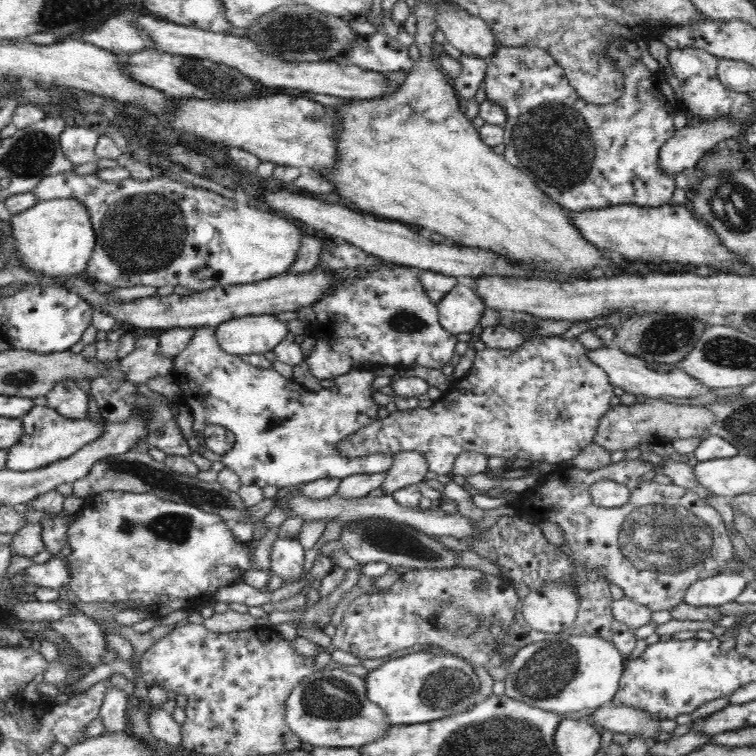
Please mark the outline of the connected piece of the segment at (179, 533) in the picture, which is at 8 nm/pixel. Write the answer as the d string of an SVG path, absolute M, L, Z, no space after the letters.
M117 490L92 494L92 496L86 498L83 511L74 516L74 519L68 526L67 533L67 543L71 548L71 552L67 556L71 569L68 587L74 591L74 594L76 594L82 602L108 602L108 604L112 604L112 606L116 608L114 613L123 610L141 610L146 614L146 620L152 620L152 618L162 619L171 612L176 612L176 610L189 610L193 608L201 598L207 597L209 594L214 594L218 588L244 582L243 576L246 574L246 571L251 568L255 569L251 566L250 559L253 554L250 549L248 549L247 542L236 539L232 531L230 531L230 523L226 522L221 516L212 514L211 512L207 513L187 503L162 498L152 492L133 493Z

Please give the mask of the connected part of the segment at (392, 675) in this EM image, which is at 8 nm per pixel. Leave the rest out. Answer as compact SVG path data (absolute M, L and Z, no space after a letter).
M429 650L388 660L380 668L370 670L364 681L368 699L386 713L390 725L440 720L466 712L484 700L479 692L480 679L470 662L460 657L437 656Z

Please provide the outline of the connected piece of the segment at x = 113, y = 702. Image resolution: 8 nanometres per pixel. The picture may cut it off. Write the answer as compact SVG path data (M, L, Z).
M112 686L111 690L107 691L99 713L99 718L106 729L104 734L114 734L126 730L128 726L127 702L128 696L122 689Z

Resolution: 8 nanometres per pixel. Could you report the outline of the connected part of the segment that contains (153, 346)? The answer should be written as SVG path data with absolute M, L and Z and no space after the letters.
M142 336L136 342L136 348L128 356L119 359L125 379L138 386L155 376L172 376L173 357L166 358L159 353L159 342L152 336Z

